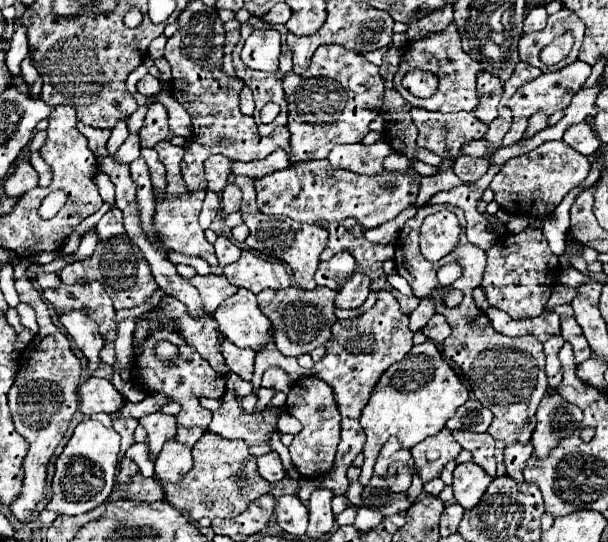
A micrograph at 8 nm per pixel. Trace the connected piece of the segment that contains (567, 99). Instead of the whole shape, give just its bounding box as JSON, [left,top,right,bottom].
[503,61,591,145]

